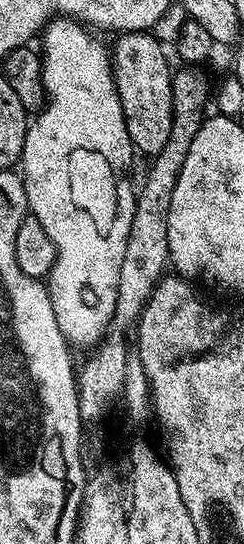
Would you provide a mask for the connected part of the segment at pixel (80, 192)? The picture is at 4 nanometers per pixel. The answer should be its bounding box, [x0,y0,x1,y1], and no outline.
[19,18,135,346]

